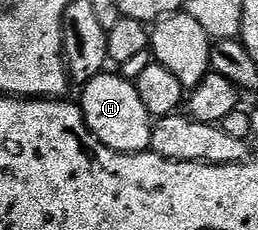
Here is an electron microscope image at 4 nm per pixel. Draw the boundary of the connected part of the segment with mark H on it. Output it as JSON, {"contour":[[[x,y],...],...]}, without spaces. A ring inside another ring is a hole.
{"contour":[[[104,70],[100,76],[82,85],[81,92],[83,92],[81,107],[85,122],[91,133],[105,146],[109,146],[109,150],[146,152],[150,149],[153,118],[141,103],[141,94],[137,94],[132,81],[121,74],[115,73],[114,76],[111,70]]]}

